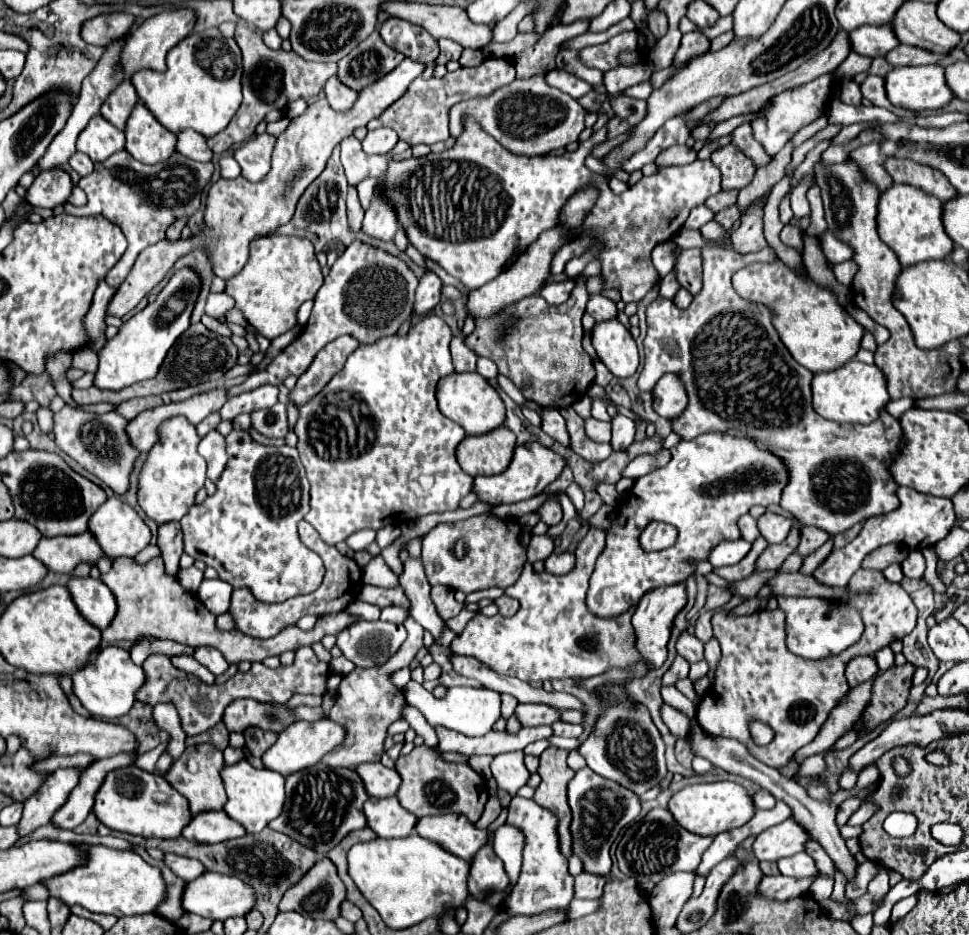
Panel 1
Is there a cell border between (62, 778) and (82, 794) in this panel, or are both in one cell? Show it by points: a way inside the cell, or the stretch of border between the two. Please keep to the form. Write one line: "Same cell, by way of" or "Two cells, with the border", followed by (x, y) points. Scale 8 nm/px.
Two cells, with the border (50, 824), (51, 817), (53, 817), (55, 811), (58, 811), (59, 807), (62, 807), (67, 802), (71, 791), (79, 784), (84, 770)

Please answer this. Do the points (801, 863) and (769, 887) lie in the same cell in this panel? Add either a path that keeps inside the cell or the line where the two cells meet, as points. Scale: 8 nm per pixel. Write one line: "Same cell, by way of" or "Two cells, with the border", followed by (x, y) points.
Two cells, with the border (780, 874), (786, 875), (787, 877), (792, 877), (793, 879), (814, 878)

